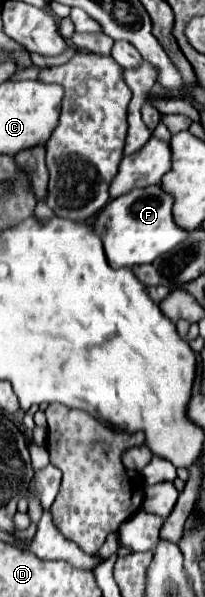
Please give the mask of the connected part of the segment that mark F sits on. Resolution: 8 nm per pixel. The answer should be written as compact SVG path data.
M159 185L133 189L131 193L111 199L93 219L93 233L101 237L107 261L113 269L133 267L155 261L159 255L171 251L179 241L187 239L187 231L179 229L171 215L173 201Z

